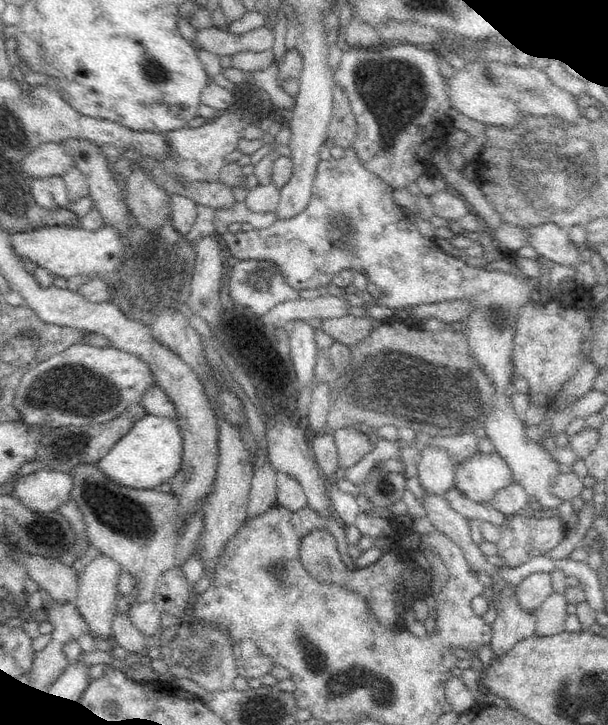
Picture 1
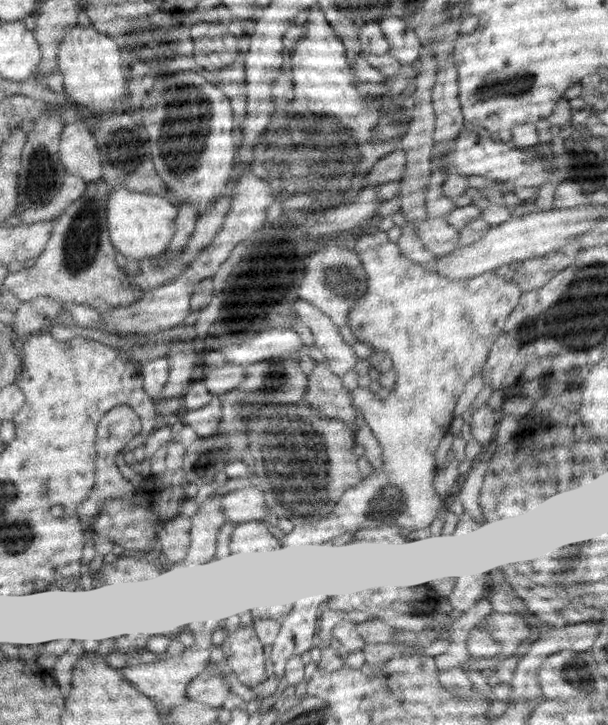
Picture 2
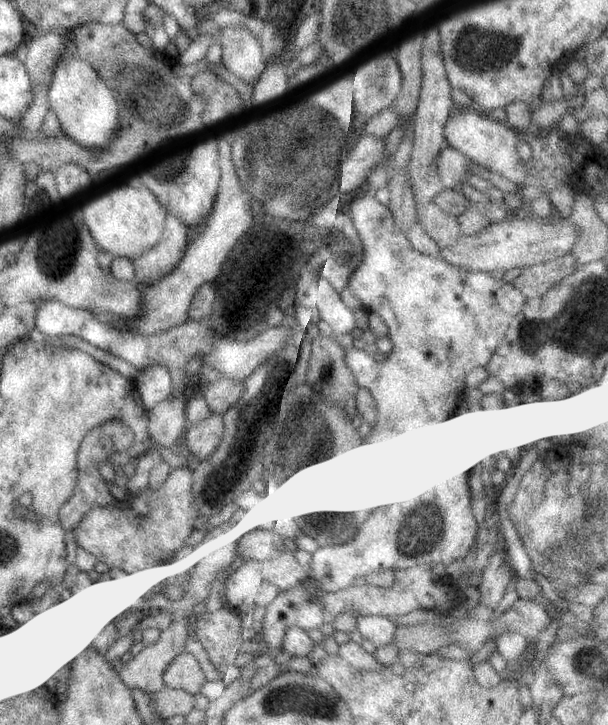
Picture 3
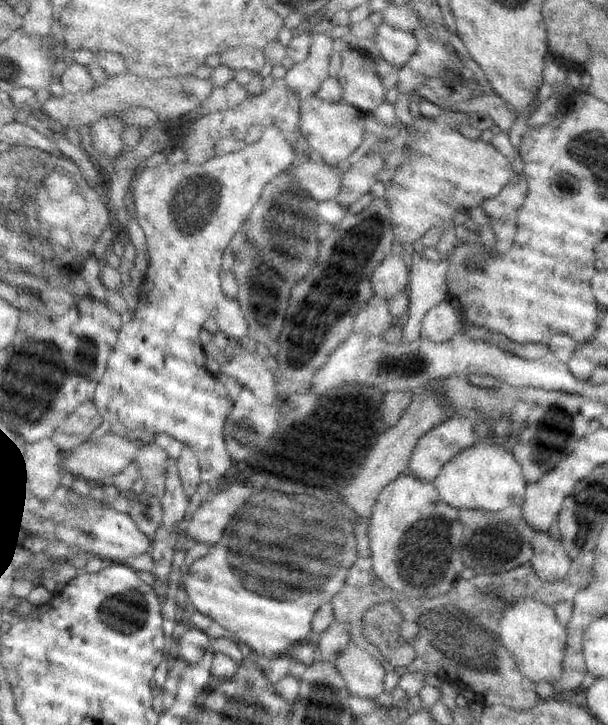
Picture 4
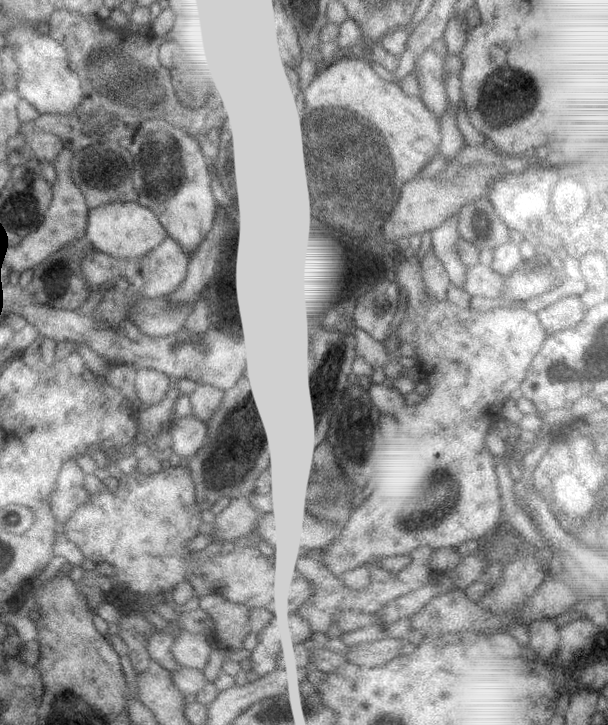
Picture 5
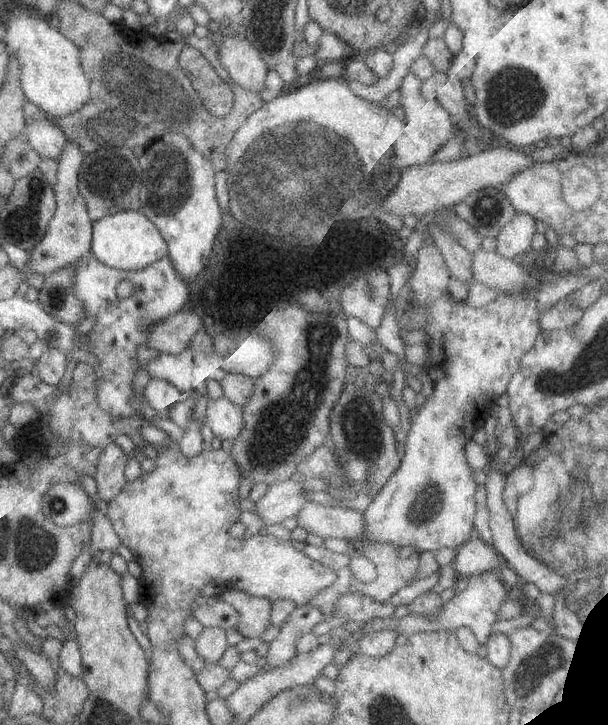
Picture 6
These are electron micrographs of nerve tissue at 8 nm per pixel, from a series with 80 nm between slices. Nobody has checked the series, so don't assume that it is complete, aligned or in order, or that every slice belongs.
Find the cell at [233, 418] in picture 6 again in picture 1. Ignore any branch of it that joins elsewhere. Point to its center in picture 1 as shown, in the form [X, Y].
[352, 446]

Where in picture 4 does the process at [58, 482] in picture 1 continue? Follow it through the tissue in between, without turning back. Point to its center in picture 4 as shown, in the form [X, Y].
[550, 560]

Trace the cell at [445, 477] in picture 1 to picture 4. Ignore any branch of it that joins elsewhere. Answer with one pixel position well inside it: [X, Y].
[323, 182]

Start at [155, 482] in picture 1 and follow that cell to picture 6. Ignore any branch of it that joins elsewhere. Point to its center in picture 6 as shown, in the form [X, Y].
[126, 240]

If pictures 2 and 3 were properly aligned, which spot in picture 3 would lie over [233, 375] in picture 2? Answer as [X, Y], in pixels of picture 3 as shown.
[238, 388]

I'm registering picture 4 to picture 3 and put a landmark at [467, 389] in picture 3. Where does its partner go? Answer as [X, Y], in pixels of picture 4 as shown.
[138, 299]

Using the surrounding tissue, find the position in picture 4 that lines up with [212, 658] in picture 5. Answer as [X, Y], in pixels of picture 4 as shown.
[370, 40]

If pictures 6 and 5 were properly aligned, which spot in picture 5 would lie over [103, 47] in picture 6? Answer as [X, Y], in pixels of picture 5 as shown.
[92, 45]

